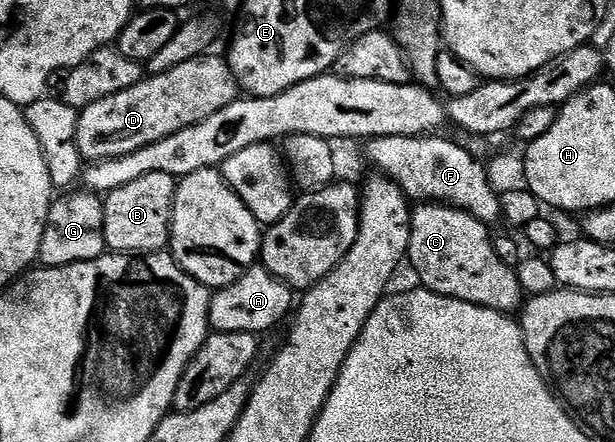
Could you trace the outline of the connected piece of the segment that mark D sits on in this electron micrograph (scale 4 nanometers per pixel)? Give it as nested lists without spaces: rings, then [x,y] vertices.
[[[206,53],[200,59],[183,61],[183,65],[167,69],[167,73],[142,77],[138,83],[131,85],[131,89],[123,89],[123,93],[111,93],[111,97],[103,97],[103,101],[95,101],[80,108],[77,130],[79,153],[85,161],[135,153],[135,149],[143,149],[155,141],[163,141],[163,137],[171,137],[171,133],[179,133],[179,129],[187,129],[191,125],[199,125],[199,121],[207,121],[207,117],[219,113],[219,109],[231,105],[237,98],[239,88],[224,58],[216,59],[213,53]]]

